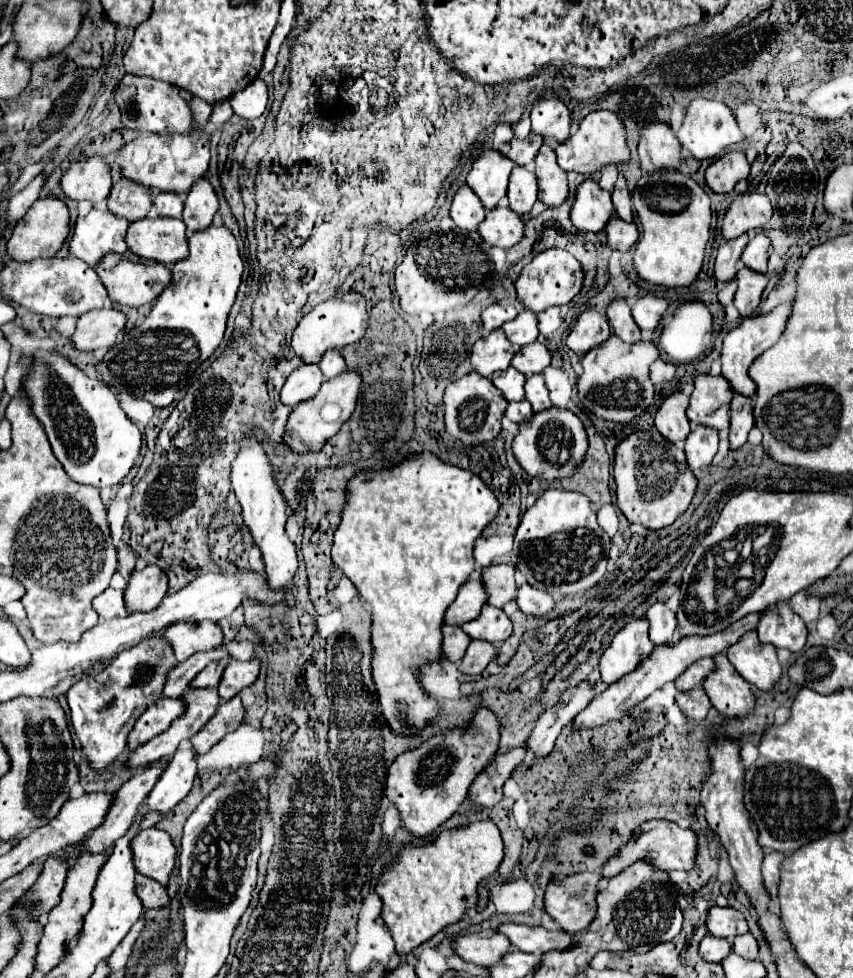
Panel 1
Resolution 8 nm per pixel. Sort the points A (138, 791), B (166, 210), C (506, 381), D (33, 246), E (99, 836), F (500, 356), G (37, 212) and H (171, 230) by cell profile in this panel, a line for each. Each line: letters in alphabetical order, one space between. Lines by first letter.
A E
B
C
D G
F
H

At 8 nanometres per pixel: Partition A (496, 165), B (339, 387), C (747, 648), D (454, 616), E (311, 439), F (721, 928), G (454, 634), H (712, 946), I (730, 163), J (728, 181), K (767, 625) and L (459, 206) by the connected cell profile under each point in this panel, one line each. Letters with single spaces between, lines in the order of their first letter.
A
B E
C
D
F
G
H
I J
K
L

